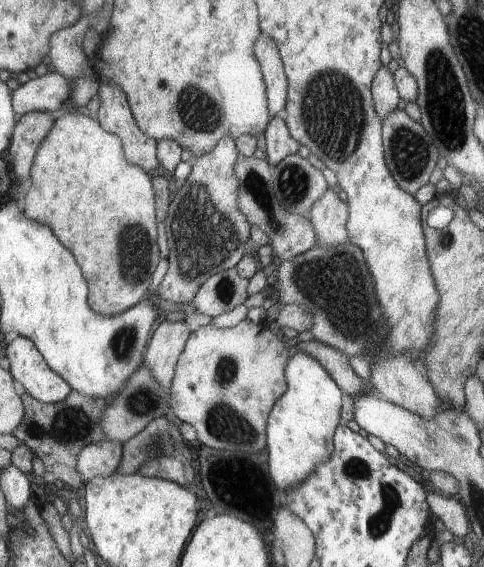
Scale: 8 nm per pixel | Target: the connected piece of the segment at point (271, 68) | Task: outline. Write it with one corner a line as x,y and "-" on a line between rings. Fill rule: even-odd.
261,33
253,46
265,84
267,111
270,118
281,115
287,97
287,80
276,44

